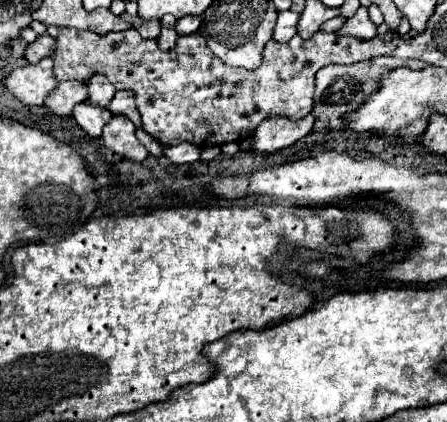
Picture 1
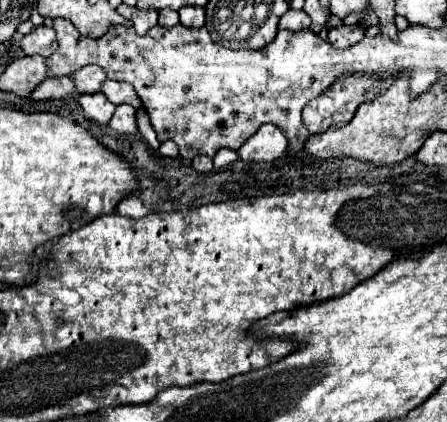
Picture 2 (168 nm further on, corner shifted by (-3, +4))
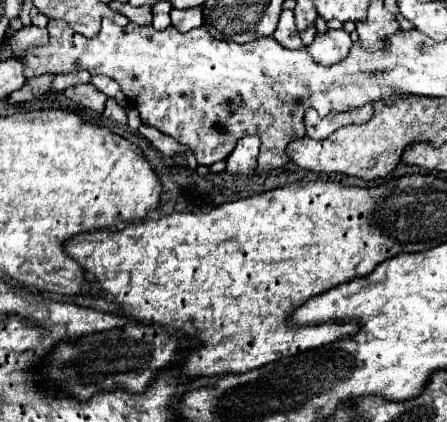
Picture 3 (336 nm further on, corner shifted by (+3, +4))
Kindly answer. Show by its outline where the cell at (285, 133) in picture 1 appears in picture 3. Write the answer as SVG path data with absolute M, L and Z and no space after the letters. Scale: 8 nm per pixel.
M244 136L238 140L232 154L226 158L226 170L230 174L252 174L258 166L258 152L260 152L260 140L258 136Z

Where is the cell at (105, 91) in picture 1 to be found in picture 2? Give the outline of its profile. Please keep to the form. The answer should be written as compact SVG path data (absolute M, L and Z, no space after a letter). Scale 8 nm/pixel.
M84 66L72 74L72 80L78 94L94 94L100 92L100 86L106 80L106 76L100 66Z

